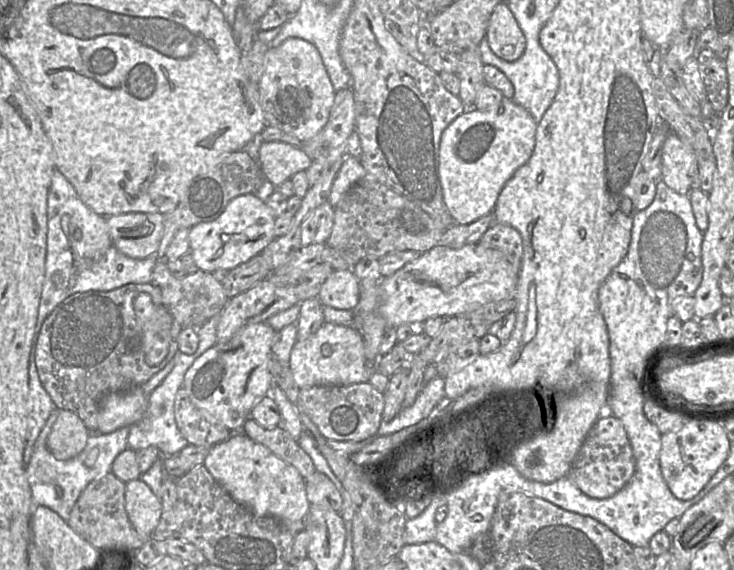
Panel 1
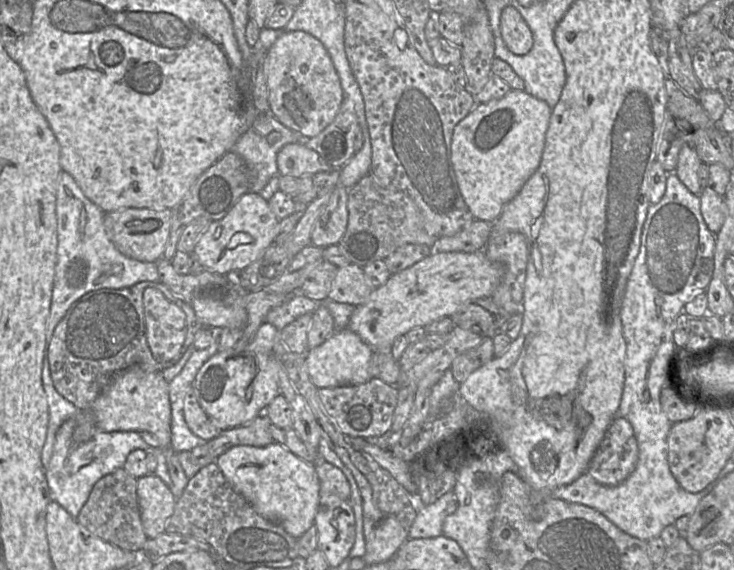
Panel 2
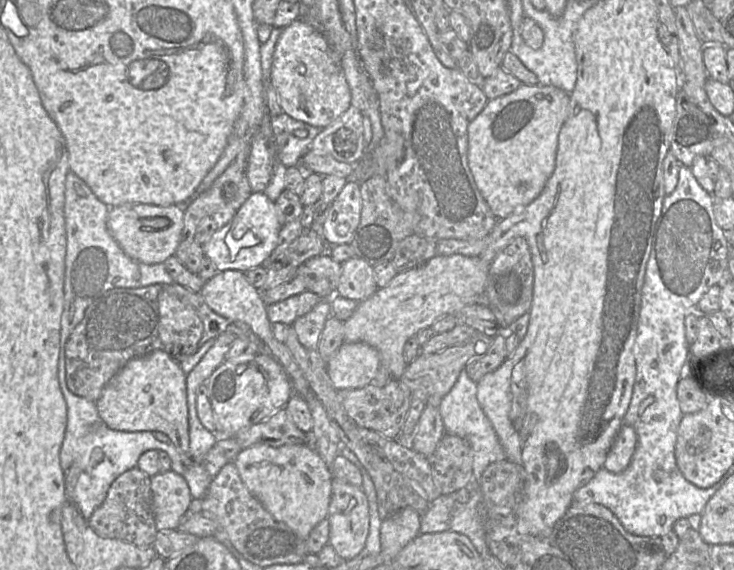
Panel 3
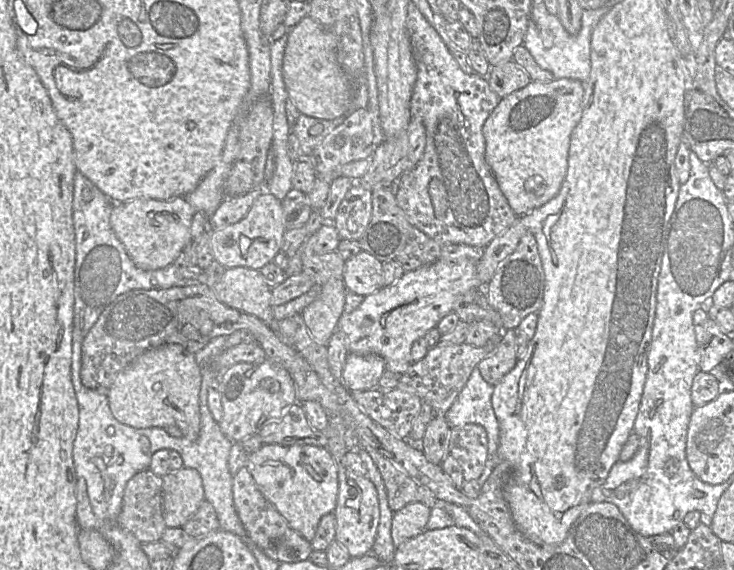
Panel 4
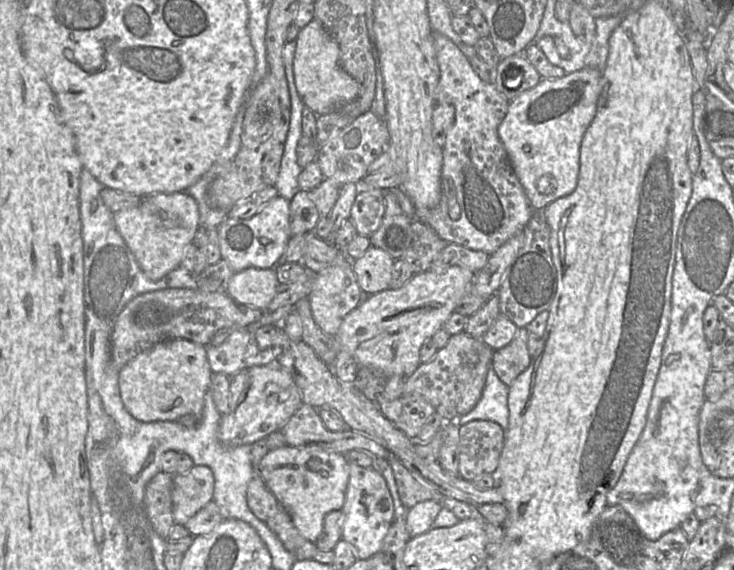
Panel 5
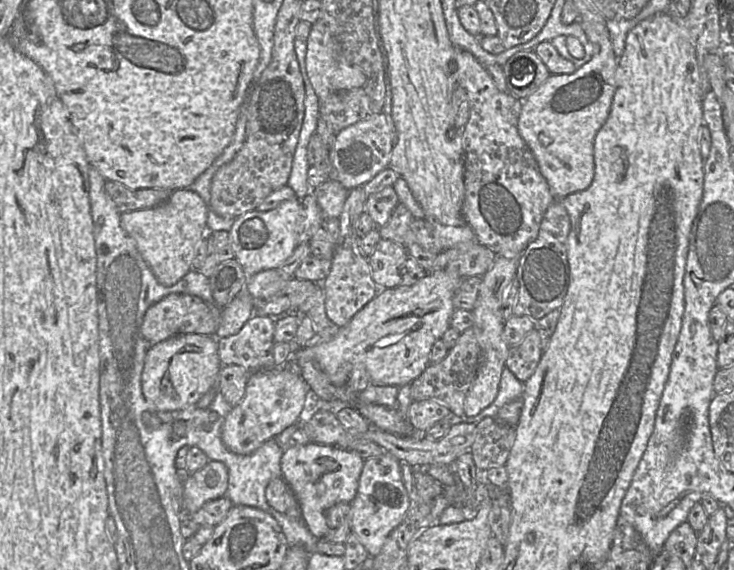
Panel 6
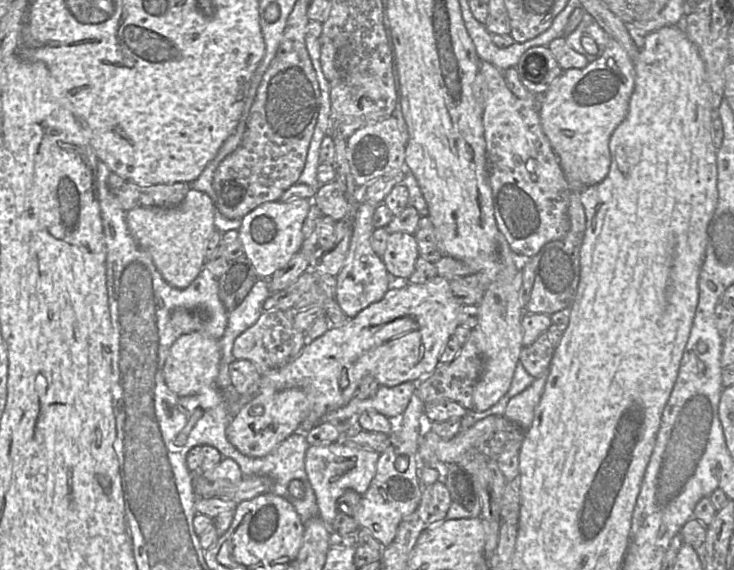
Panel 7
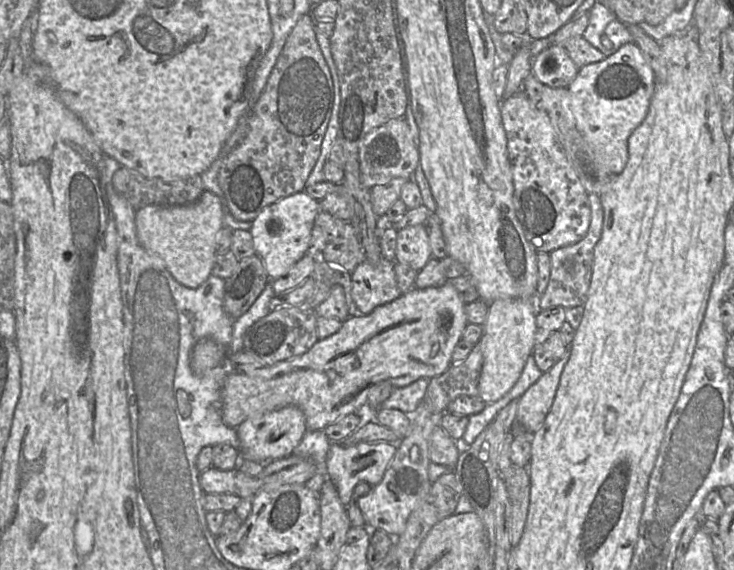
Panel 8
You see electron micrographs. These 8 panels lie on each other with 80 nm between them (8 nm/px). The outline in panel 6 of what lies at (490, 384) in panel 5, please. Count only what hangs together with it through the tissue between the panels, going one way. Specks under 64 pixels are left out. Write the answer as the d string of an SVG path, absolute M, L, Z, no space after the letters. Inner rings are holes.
M504 368L495 400L476 416L455 418L454 422L479 423L484 418L497 418L500 408L521 397L523 388L524 383L518 380L510 370Z

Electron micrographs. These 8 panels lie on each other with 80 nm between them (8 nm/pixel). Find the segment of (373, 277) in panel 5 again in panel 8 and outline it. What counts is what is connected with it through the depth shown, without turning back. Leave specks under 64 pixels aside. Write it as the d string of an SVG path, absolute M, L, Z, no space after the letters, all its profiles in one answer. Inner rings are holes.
M423 224L398 231L395 262L419 271L432 258L431 247Z

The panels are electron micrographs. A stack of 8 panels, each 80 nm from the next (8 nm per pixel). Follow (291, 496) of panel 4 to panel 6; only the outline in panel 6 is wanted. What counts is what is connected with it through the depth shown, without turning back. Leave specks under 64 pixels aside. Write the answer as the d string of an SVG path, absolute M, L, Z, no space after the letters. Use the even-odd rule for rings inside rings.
M308 443L287 447L281 458L282 477L295 494L301 517L317 539L328 531L326 511L337 503L351 503L356 496L365 460L347 448Z

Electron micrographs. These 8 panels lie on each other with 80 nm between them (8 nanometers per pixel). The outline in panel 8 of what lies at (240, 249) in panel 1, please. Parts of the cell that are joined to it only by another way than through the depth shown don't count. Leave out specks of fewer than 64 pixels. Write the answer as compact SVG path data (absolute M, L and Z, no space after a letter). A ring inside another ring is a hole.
M302 190L265 207L252 221L250 233L255 253L263 261L270 280L285 274L309 252L312 230L320 211L320 201Z

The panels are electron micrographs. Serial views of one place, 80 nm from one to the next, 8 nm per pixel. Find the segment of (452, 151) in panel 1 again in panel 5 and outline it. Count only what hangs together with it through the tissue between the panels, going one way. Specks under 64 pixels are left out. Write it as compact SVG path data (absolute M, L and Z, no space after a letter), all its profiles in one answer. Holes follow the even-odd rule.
M586 67L563 77L542 78L536 86L510 101L507 113L498 128L498 134L506 149L510 165L535 211L544 209L575 190L580 169L582 139L596 115L601 92L602 70Z

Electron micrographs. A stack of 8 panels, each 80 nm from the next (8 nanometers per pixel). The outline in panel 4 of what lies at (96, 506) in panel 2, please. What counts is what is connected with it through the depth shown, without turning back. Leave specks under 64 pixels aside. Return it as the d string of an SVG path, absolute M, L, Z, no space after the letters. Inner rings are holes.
M150 470L138 472L126 485L117 523L133 534L141 544L159 542L167 528L163 518L162 485L162 477Z

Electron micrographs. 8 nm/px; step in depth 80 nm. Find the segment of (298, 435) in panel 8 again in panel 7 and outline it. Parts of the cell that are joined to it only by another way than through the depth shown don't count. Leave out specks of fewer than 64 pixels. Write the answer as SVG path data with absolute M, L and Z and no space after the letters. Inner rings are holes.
M264 389L230 418L226 435L229 442L243 455L264 457L297 431L307 413L308 400L302 389Z

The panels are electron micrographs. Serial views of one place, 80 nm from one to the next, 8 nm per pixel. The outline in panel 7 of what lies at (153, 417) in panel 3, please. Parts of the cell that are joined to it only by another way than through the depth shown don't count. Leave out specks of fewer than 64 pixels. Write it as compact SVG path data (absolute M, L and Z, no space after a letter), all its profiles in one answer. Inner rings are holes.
M190 332L180 336L171 346L162 372L168 388L179 396L198 394L202 389L215 384L221 369L220 344L214 338Z

